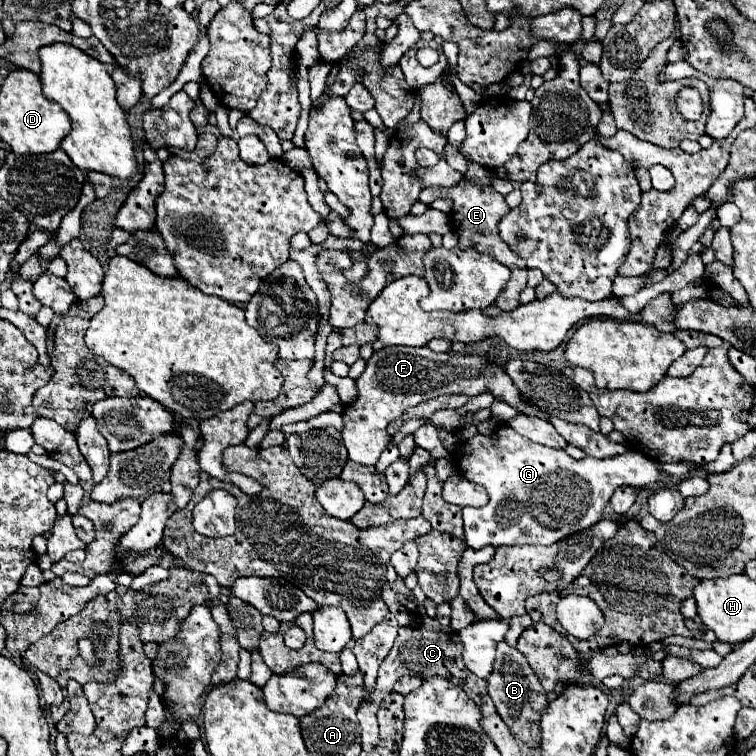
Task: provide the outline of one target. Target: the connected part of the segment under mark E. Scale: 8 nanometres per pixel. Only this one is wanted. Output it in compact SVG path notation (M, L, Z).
M462 179L456 187L450 187L450 189L426 187L426 189L420 193L420 201L426 203L426 205L432 203L434 199L438 199L438 197L450 197L450 199L454 201L454 209L452 209L452 213L450 213L450 219L452 219L454 229L460 233L460 243L458 243L458 247L472 247L472 245L474 245L480 253L490 253L490 255L494 255L502 265L510 267L510 271L512 271L510 281L508 281L508 285L504 287L504 291L498 295L496 305L498 305L502 311L512 311L516 305L520 305L518 293L526 287L526 281L528 281L526 271L528 271L528 267L526 267L524 259L520 259L520 257L500 239L500 235L498 235L498 221L500 221L500 219L508 213L508 209L510 209L510 207L506 205L504 197L502 197L492 185L480 187L480 185L468 183L466 179Z

